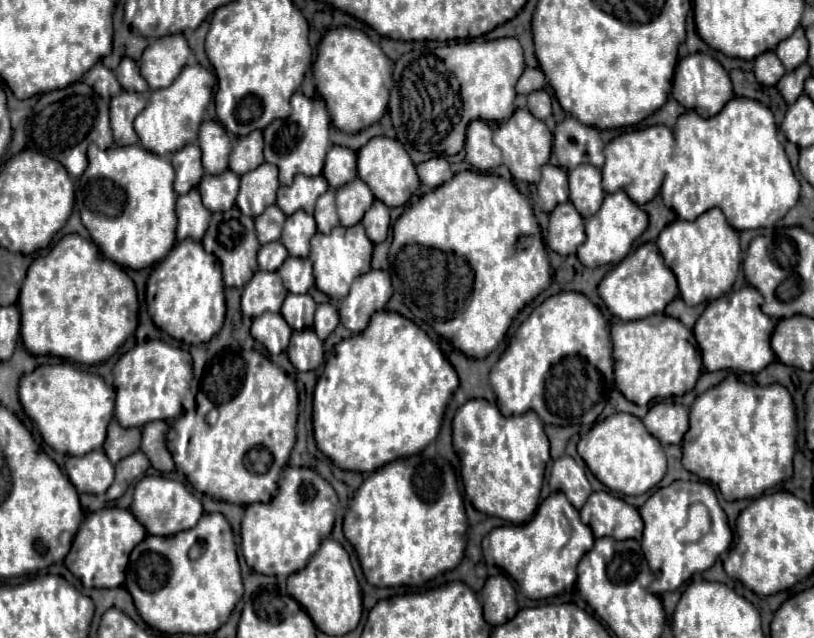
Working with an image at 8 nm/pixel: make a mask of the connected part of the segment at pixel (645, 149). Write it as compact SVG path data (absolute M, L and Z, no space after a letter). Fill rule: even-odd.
M653 125L637 131L623 133L615 137L605 147L605 165L603 165L603 191L615 193L625 191L629 199L637 205L649 203L661 189L663 177L665 177L665 163L673 155L673 131L665 125Z

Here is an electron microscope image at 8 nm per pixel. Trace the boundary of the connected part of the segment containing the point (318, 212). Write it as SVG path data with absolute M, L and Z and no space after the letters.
M327 191L319 197L317 207L315 207L315 221L317 221L317 231L319 233L329 233L335 225L339 225L333 191Z

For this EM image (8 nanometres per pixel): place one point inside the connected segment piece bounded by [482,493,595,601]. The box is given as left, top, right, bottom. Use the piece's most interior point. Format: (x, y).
(541, 557)

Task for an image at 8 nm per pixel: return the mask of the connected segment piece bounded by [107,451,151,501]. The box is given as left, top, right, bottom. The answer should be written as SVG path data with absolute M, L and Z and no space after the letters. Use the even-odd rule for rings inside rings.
M141 451L133 453L133 455L125 457L125 459L121 459L121 461L115 465L117 477L115 477L113 485L107 489L107 501L119 499L119 497L127 491L129 483L133 483L137 477L145 475L145 471L149 469L149 465L151 465L149 459L147 459Z

